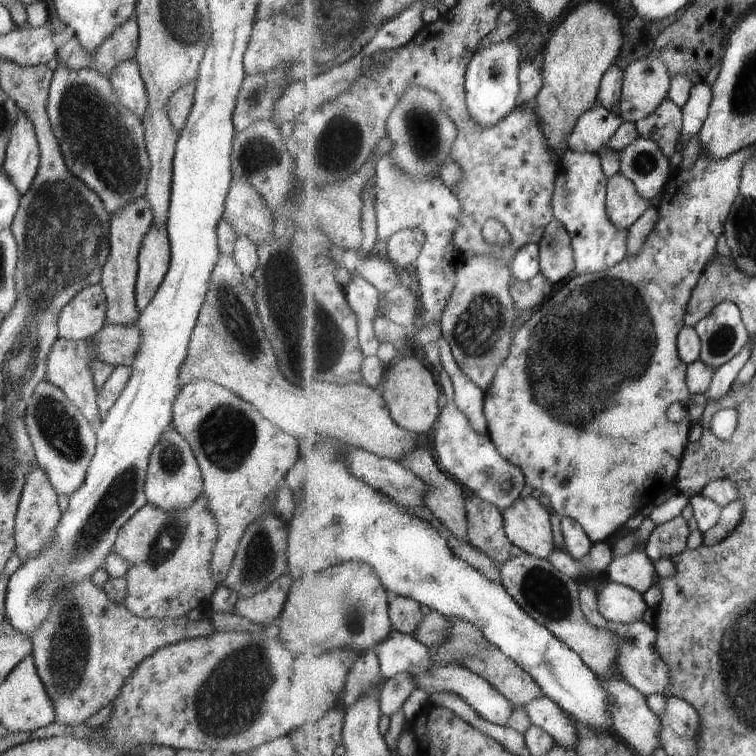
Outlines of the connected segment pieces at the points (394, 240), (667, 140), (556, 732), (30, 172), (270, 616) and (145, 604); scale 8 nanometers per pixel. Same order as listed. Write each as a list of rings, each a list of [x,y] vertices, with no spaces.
[[[422,228],[405,229],[394,234],[388,242],[389,260],[403,273],[410,264],[416,265],[427,244]]]
[[[669,98],[653,116],[636,124],[640,136],[654,140],[669,159],[678,151],[685,127],[685,112]]]
[[[545,695],[522,707],[514,706],[515,710],[523,708],[527,711],[533,725],[540,726],[553,735],[558,745],[569,749],[580,747],[581,736],[577,732],[577,725],[573,724],[572,718],[553,699]]]
[[[19,112],[5,151],[3,170],[22,196],[32,186],[39,170],[41,151],[34,126],[25,113]]]
[[[286,572],[263,592],[252,597],[238,598],[233,612],[258,625],[275,624],[284,609],[293,582]]]
[[[203,494],[188,509],[161,512],[147,504],[118,532],[112,551],[129,565],[124,606],[144,619],[178,619],[201,608],[218,587],[210,571],[217,527]]]

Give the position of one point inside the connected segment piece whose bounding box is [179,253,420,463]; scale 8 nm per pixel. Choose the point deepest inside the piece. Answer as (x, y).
(228, 346)

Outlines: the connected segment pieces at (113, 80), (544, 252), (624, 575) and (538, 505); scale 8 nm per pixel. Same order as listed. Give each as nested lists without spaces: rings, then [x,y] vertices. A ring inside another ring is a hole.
[[[135,58],[119,61],[119,66],[111,73],[108,80],[122,107],[133,113],[133,116],[144,124],[147,118],[149,97]]]
[[[555,219],[546,229],[544,239],[539,246],[542,273],[547,275],[558,289],[564,282],[571,280],[577,270],[571,235],[565,225],[559,219]]]
[[[634,552],[622,557],[621,560],[615,558],[608,573],[616,583],[627,585],[642,594],[646,594],[655,584],[657,566],[651,563],[647,556],[640,552]]]
[[[520,498],[505,513],[510,541],[526,553],[550,559],[556,548],[551,507],[546,498]]]

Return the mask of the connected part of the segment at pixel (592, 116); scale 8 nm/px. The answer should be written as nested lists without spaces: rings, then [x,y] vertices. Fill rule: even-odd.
[[[598,105],[578,122],[569,146],[580,153],[599,154],[624,122],[618,113]]]

